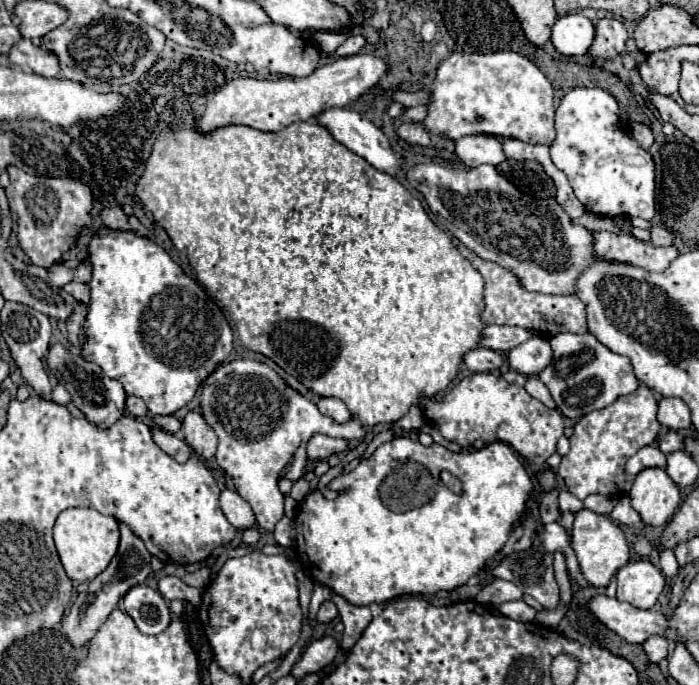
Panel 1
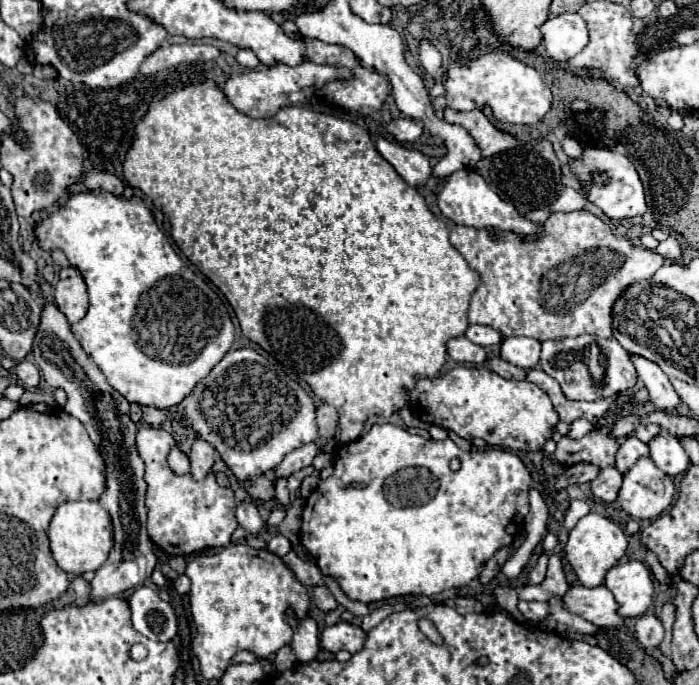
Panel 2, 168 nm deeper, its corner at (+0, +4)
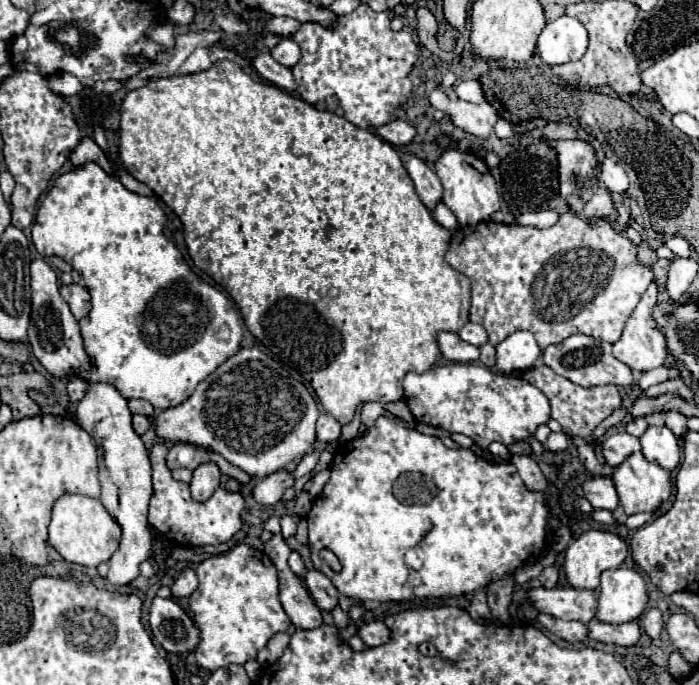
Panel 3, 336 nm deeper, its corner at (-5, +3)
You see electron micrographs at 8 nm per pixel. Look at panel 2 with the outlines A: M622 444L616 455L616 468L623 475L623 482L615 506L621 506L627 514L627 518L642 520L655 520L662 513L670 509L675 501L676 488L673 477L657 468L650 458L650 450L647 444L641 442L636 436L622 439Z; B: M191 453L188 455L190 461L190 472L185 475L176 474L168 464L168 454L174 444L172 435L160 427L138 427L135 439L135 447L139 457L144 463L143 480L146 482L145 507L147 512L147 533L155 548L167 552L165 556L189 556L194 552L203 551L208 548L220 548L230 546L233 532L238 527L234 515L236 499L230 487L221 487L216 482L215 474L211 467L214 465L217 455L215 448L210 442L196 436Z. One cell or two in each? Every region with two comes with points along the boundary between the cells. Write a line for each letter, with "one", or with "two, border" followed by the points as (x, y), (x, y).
A: two, border (649, 457), (641, 457), (623, 475)
B: two, border (190, 471), (196, 479), (201, 479), (209, 471), (211, 472)

